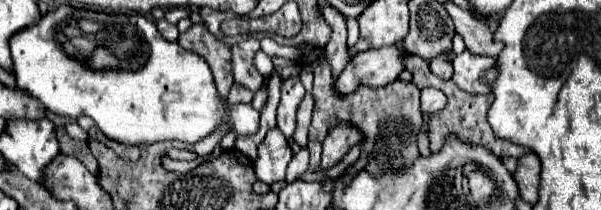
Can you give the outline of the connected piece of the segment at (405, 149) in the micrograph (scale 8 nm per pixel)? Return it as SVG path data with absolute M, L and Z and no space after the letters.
M323 61L314 71L313 91L314 109L310 124L310 140L324 140L326 130L340 120L356 124L364 136L366 146L364 152L370 152L370 162L366 170L372 174L380 174L390 166L412 164L420 152L416 146L416 134L422 128L420 114L420 90L412 82L394 80L382 88L360 86L358 92L340 95L333 89L334 75L327 61Z

